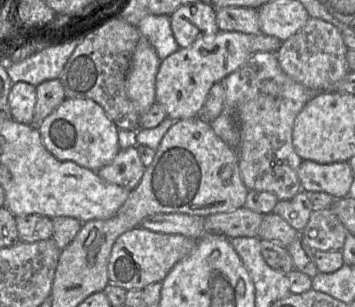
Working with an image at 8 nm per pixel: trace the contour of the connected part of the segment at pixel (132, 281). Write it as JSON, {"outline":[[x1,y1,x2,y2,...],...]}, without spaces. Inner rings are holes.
{"outline":[[142,226,130,229,121,234,112,247,108,262,109,282,126,291,143,290,152,283,162,282,171,269,194,250,197,241,179,234,154,232]]}

